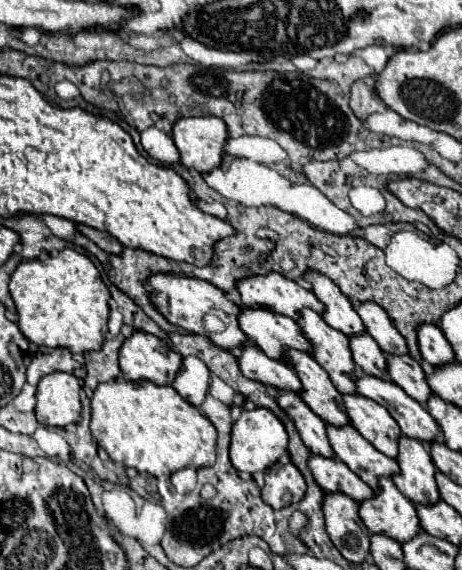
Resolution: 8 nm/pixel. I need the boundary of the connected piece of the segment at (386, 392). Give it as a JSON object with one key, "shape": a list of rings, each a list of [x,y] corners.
{"shape":[[[359,375],[357,393],[383,405],[399,423],[405,437],[417,439],[427,445],[431,445],[433,441],[439,441],[441,433],[439,433],[437,421],[427,413],[423,405],[419,405],[413,397],[409,397],[399,385],[379,377]]]}

